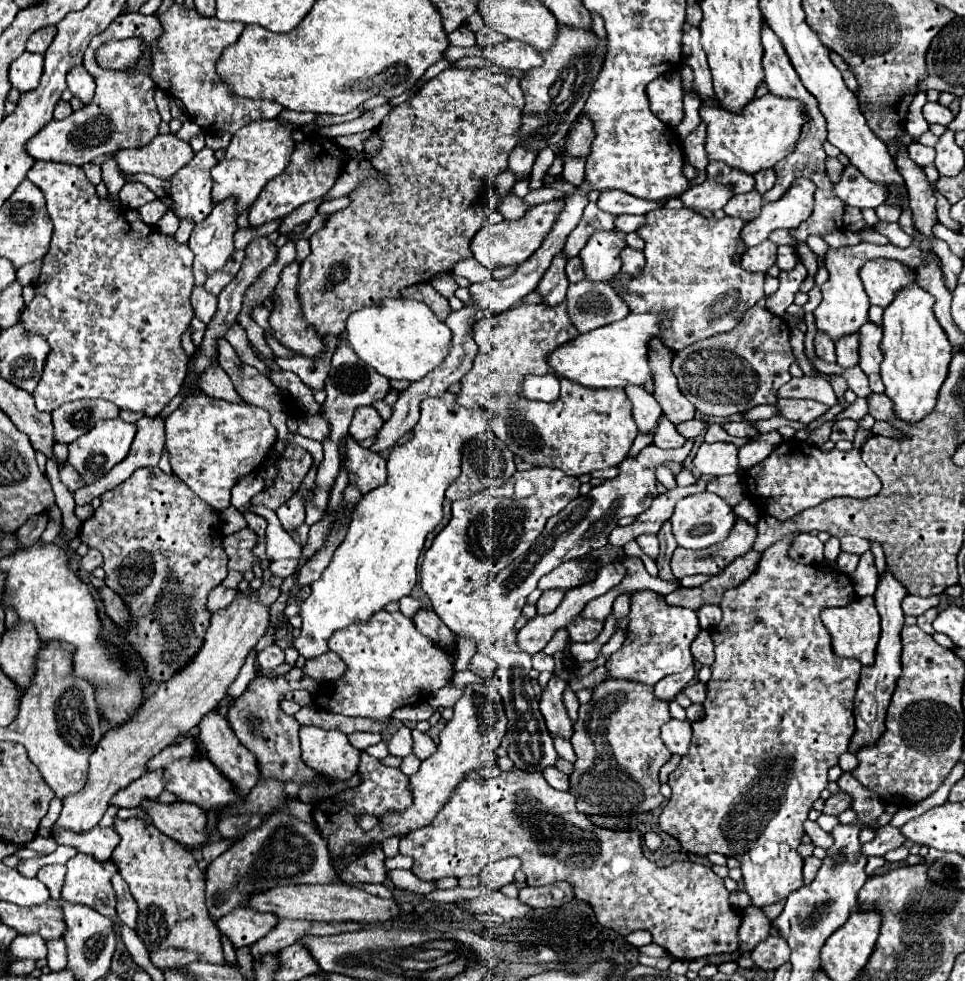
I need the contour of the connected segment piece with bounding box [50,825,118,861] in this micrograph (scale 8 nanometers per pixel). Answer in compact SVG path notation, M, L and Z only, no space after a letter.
M92 827L84 833L74 833L70 829L56 829L50 833L50 837L58 845L74 847L78 853L92 855L96 861L108 861L112 855L112 849L118 845L118 835L114 833L112 827Z

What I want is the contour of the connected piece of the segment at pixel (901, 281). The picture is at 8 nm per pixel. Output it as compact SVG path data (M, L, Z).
M874 259L860 269L864 289L870 297L870 305L886 309L896 293L916 281L916 271L892 259Z

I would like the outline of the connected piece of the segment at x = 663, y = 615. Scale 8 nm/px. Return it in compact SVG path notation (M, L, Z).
M636 591L628 619L630 619L628 639L624 641L620 651L616 651L606 661L606 667L612 677L624 677L646 685L656 685L662 677L680 673L694 661L690 645L702 631L696 611L670 607L654 591Z

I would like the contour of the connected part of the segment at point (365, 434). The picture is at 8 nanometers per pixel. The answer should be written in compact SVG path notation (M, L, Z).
M362 407L358 409L358 413L354 413L354 419L348 431L350 431L350 437L354 437L356 441L362 441L362 439L374 437L382 427L382 423L384 421L374 407Z

